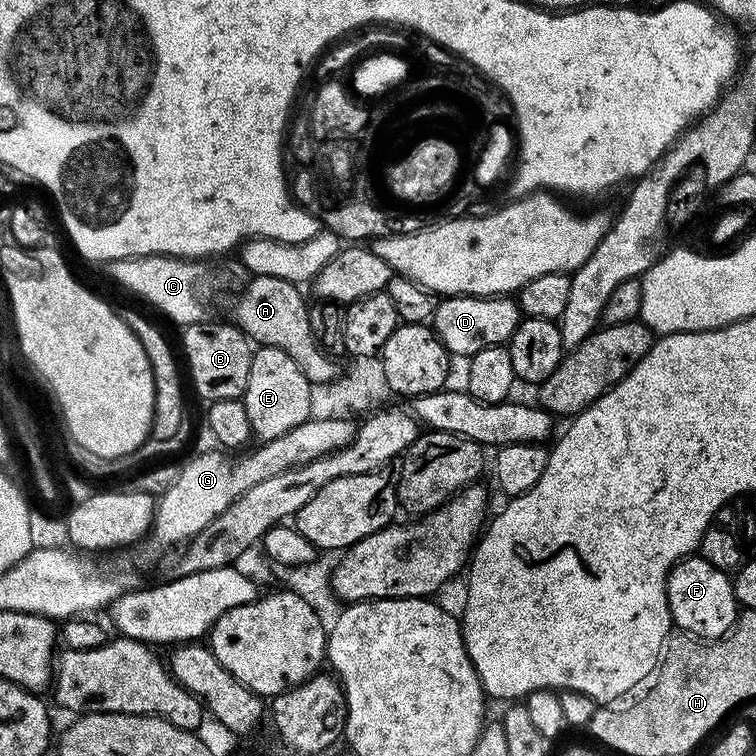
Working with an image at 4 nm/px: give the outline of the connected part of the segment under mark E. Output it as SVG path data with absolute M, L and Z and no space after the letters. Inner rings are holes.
M257 347L252 353L250 378L246 378L246 390L242 397L246 414L250 414L253 437L257 441L267 442L305 424L311 414L312 385L288 353L282 349Z

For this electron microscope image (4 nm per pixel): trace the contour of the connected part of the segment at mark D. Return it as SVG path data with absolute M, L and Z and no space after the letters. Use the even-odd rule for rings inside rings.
M456 296L441 299L433 311L432 328L444 348L456 357L470 358L489 346L505 345L520 324L519 303L508 296Z

